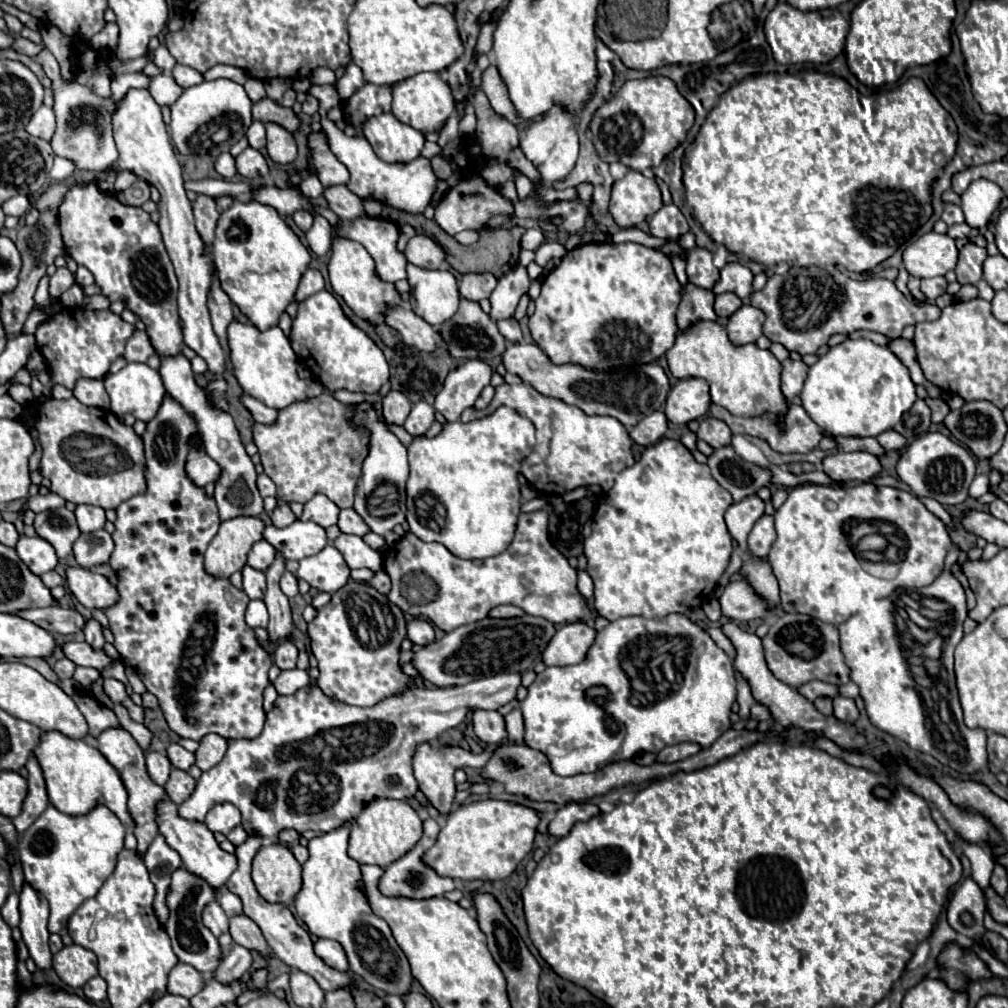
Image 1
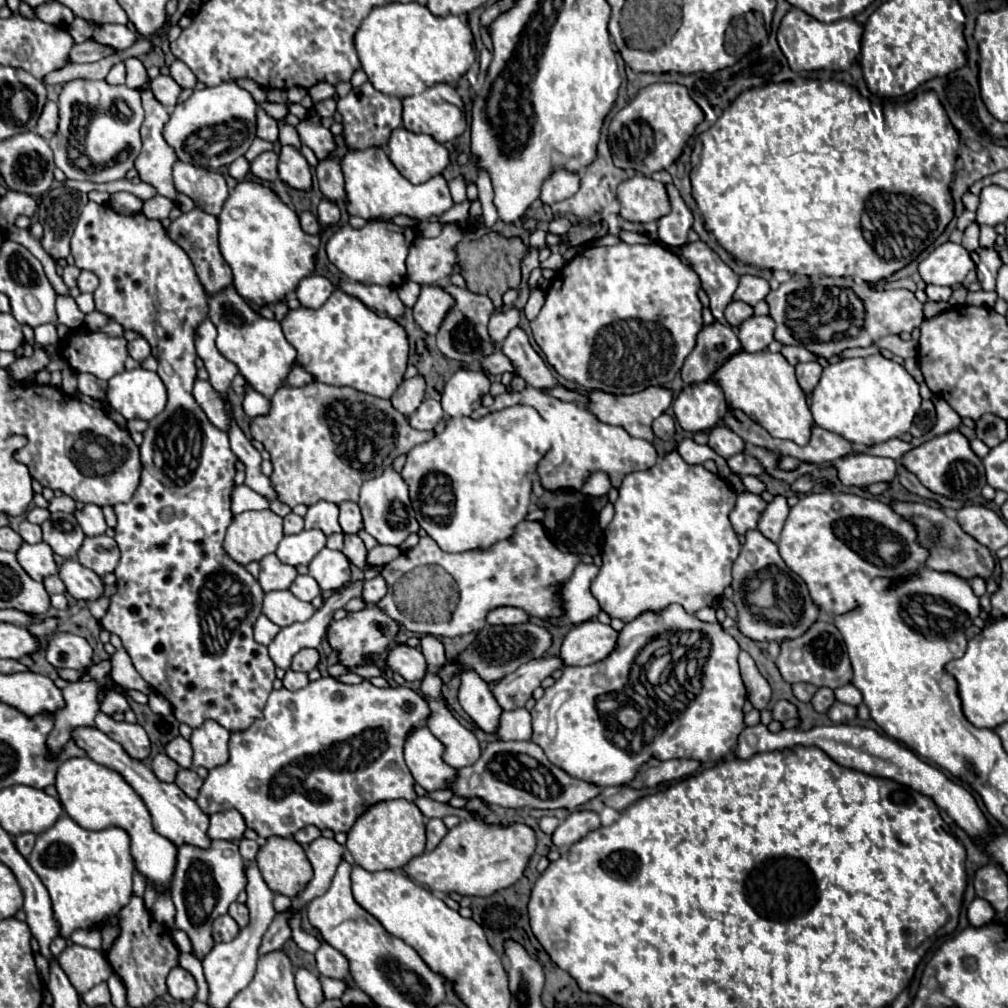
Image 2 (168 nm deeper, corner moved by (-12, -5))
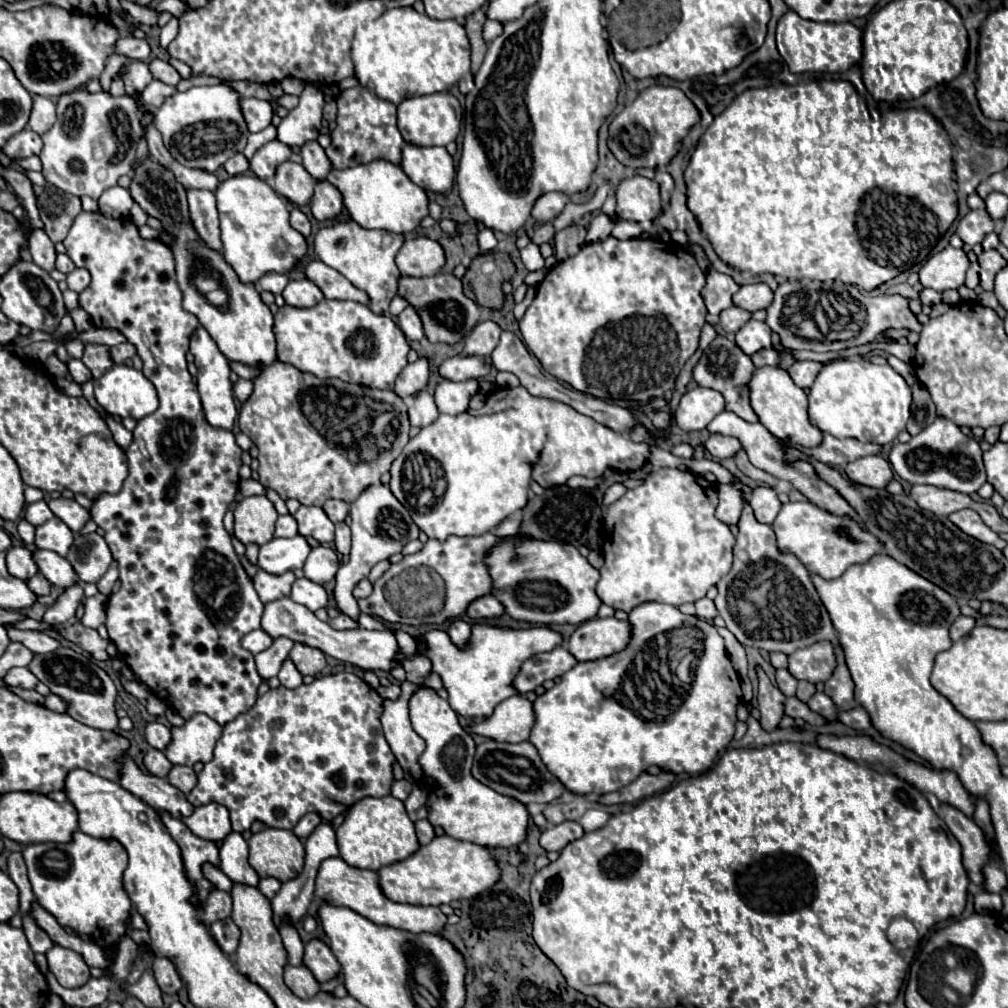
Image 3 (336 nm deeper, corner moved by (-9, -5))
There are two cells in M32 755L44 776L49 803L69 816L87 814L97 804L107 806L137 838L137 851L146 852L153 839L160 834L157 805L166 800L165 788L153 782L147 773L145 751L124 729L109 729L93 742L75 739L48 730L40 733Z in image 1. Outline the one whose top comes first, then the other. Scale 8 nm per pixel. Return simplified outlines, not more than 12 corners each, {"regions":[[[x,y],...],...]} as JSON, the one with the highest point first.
{"regions":[[[124,729],[94,741],[127,789],[127,809],[146,852],[160,834],[165,788],[147,773],[145,751]],[[48,730],[32,755],[49,803],[107,806],[127,828],[127,789],[95,743]]]}

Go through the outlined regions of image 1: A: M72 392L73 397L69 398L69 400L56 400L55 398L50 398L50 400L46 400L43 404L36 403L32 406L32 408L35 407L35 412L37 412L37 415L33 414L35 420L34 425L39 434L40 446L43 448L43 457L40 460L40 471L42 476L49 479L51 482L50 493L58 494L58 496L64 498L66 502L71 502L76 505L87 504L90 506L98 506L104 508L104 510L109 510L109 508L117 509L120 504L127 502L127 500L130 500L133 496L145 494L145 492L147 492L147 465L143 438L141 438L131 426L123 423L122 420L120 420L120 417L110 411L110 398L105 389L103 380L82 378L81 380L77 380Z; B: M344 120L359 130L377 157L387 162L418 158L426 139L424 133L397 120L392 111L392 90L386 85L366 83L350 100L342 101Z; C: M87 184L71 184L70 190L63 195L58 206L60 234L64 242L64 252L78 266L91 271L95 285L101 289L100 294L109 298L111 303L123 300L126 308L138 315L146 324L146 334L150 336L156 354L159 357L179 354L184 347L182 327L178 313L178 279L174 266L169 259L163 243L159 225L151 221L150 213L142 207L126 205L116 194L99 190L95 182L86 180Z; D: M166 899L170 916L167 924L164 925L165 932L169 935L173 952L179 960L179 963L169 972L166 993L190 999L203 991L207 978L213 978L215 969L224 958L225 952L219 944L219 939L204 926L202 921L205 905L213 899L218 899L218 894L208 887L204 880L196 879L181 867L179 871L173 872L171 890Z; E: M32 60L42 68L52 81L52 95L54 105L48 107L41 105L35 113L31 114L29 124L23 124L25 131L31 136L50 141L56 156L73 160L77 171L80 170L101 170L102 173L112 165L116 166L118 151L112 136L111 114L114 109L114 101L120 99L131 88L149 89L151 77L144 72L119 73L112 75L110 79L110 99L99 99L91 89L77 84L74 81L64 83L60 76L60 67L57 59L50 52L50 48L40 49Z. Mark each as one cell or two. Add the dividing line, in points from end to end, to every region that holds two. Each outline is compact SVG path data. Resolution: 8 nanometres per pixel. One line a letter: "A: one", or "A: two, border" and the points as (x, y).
A: two, border (73, 397), (86, 405), (102, 407), (109, 411)
B: two, border (390, 112), (368, 117), (360, 125), (359, 129)
C: one
D: two, border (179, 963), (189, 963), (206, 978)
E: two, border (52, 106), (56, 126), (50, 141)

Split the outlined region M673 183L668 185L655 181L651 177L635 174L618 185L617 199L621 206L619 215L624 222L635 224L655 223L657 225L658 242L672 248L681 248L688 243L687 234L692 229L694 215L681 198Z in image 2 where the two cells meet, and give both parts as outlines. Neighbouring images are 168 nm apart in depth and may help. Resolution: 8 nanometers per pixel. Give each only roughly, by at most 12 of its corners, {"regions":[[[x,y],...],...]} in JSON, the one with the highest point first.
{"regions":[[[635,174],[618,185],[624,222],[671,211],[665,184]],[[673,183],[665,184],[671,211],[655,222],[658,242],[688,243],[694,215]]]}

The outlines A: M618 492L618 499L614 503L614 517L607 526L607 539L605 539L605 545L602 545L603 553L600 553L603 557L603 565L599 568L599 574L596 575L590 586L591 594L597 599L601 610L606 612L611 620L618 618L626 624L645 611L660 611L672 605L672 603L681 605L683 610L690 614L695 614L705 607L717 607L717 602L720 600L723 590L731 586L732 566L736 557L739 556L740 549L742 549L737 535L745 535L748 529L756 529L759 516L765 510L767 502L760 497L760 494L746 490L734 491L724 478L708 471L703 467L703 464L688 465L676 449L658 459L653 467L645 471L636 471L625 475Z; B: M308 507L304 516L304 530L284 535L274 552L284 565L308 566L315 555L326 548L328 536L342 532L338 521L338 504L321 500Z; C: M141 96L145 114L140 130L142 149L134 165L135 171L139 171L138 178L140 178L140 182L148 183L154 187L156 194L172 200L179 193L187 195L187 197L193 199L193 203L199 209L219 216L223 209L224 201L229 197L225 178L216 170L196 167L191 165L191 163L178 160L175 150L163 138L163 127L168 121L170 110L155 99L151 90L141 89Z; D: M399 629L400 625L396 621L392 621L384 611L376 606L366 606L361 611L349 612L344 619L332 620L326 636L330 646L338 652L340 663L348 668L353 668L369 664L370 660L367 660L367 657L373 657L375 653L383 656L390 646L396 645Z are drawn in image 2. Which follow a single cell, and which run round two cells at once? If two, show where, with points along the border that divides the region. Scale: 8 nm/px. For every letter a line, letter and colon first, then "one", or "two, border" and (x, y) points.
A: two, border (736, 492), (734, 504), (728, 512), (728, 519), (732, 528), (738, 534)
B: two, border (304, 530), (315, 527), (327, 536)
C: two, border (178, 160), (171, 166), (171, 183), (178, 193)
D: one

